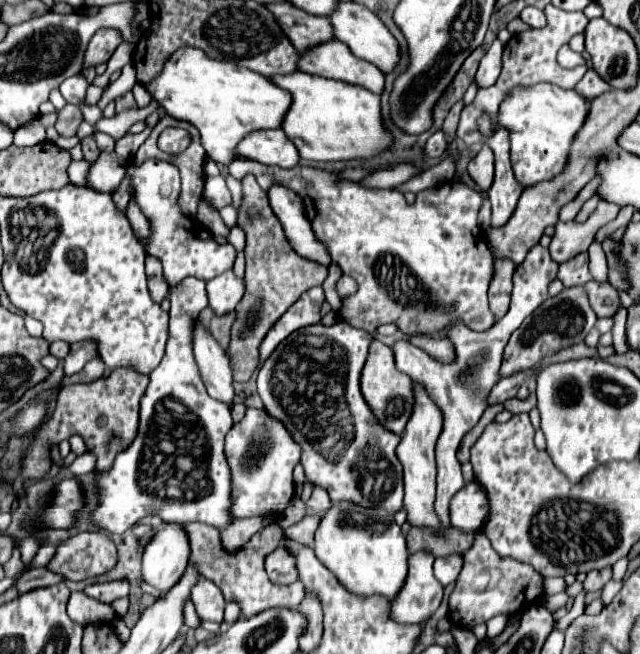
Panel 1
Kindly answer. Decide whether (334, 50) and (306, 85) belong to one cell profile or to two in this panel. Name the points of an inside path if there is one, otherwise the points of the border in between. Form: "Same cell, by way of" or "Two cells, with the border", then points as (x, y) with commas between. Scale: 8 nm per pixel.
Two cells, with the border (298, 71), (322, 76), (326, 79), (356, 84), (380, 95)

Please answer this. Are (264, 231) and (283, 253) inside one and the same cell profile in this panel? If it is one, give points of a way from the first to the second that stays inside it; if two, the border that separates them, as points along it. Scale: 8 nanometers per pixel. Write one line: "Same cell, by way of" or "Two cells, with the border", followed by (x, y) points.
Same cell, by way of (273, 242)

